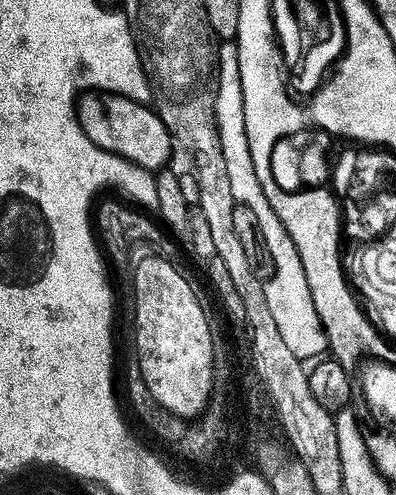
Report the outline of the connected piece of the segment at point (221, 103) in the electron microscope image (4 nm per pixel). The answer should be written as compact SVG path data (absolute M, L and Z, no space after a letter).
M232 42L221 43L218 48L218 87L214 113L216 125L220 127L222 154L226 158L226 174L230 174L230 190L234 190L234 198L239 207L254 210L254 218L258 218L258 230L262 230L266 250L274 262L271 278L264 281L270 315L282 333L286 347L295 356L300 356L302 352L300 340L323 341L324 328L320 325L318 310L314 310L314 298L310 298L310 286L306 286L306 270L302 270L302 258L298 258L298 250L286 226L282 226L278 214L274 214L274 206L270 206L258 182L258 174L254 174L254 158L250 158L250 142L246 142L246 118L242 102L242 82L238 74L238 54L235 43Z

